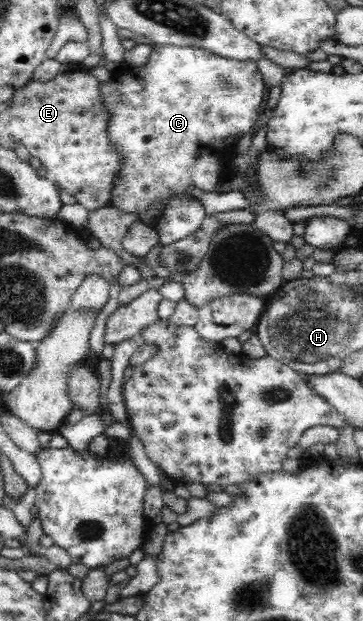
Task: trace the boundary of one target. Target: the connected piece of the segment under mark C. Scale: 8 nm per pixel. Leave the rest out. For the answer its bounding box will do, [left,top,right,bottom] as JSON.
[101,44,268,219]

